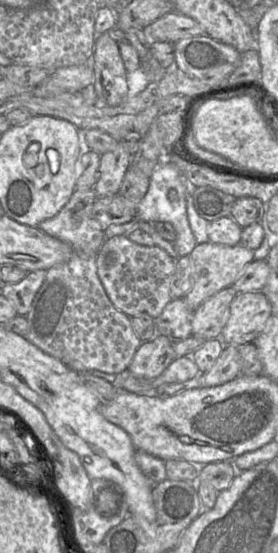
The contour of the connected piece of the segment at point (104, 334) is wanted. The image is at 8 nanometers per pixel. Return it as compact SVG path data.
M76 189L68 203L54 217L42 221L37 226L49 236L68 244L72 255L67 261L47 270L45 281L25 316L28 322L26 339L78 373L98 370L118 375L128 373L128 367L142 341L132 328L132 317L115 308L97 273L96 258L106 237L98 222L92 218L92 206L96 198L94 189L86 191Z

